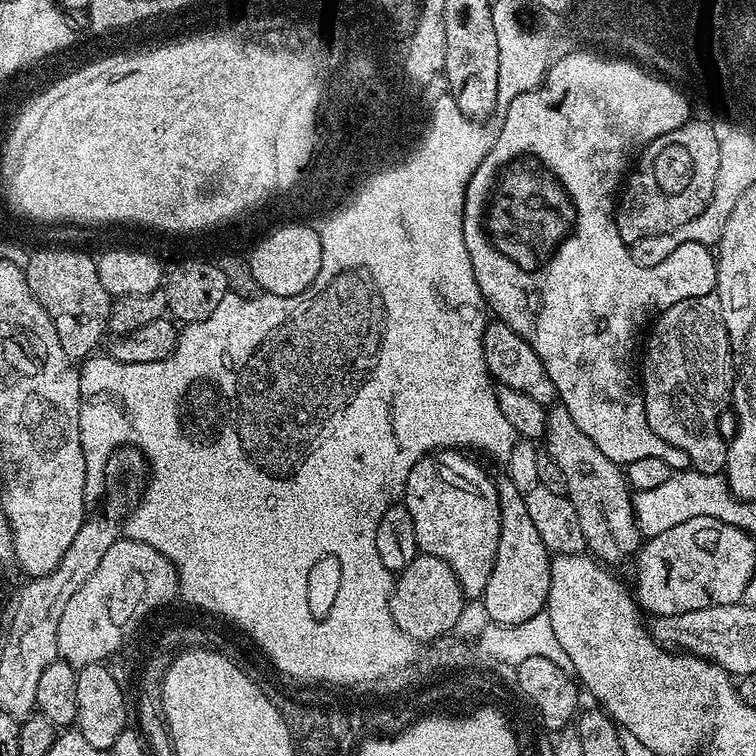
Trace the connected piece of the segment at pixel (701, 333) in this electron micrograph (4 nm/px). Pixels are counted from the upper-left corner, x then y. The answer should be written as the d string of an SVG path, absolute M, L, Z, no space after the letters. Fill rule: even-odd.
M715 291L705 296L699 296L698 298L683 299L681 302L676 302L674 306L670 306L664 312L655 319L653 323L654 328L649 329L648 342L646 344L646 350L648 356L646 358L647 364L642 368L640 374L640 384L644 393L644 409L646 410L647 422L650 424L650 428L654 430L654 434L662 438L668 445L676 446L682 450L688 460L689 465L702 474L714 474L718 475L725 471L726 457L728 455L728 444L726 443L726 436L720 433L720 415L724 412L724 407L729 407L732 399L732 390L734 387L734 365L732 363L732 347L730 346L730 338L728 337L728 331L726 330L726 322L722 318L722 306L720 300L716 296Z

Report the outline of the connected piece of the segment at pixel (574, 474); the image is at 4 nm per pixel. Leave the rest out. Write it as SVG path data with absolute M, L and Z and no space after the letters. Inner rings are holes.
M557 402L551 405L547 413L544 431L548 444L546 454L558 462L558 470L562 470L562 478L566 478L566 495L577 511L587 551L608 566L620 564L623 560L631 561L640 550L642 535L625 469L606 458L606 454L602 454L602 450L598 450L582 430L578 430L564 404Z

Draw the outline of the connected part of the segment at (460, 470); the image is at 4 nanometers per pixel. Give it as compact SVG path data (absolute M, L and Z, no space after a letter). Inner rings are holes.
M437 450L421 458L406 478L402 504L408 508L410 517L414 520L419 551L423 555L445 560L454 570L465 597L480 598L483 597L491 571L494 570L502 517L496 493L497 481L488 477L474 461L467 460L464 456L467 455L460 450Z

